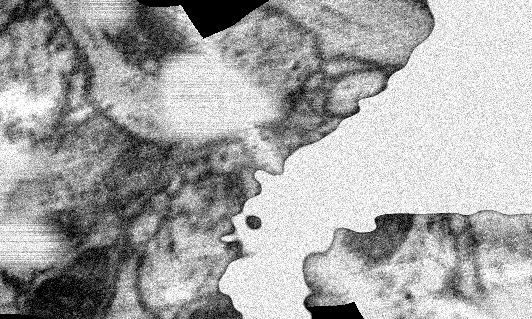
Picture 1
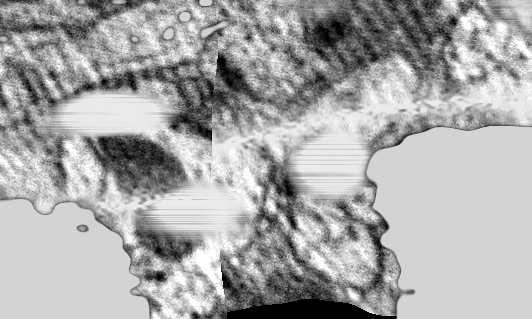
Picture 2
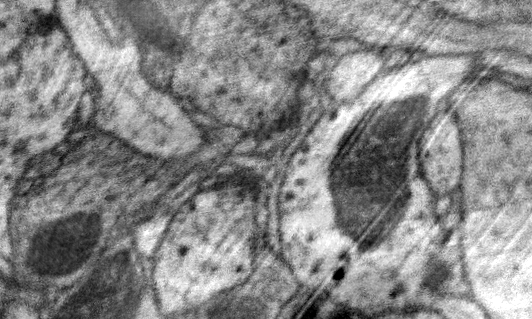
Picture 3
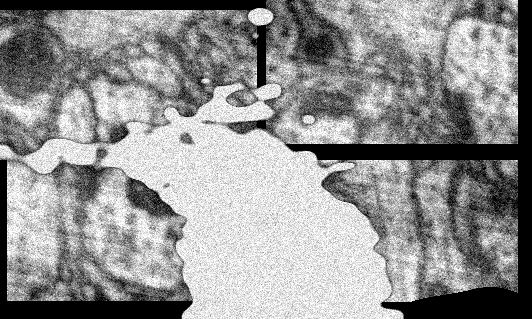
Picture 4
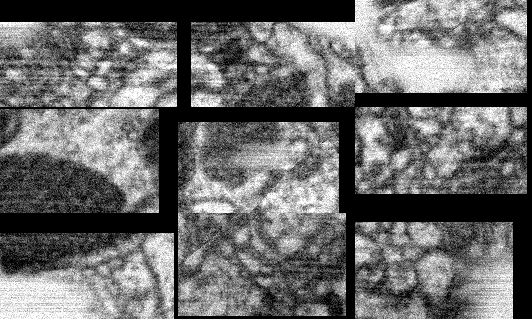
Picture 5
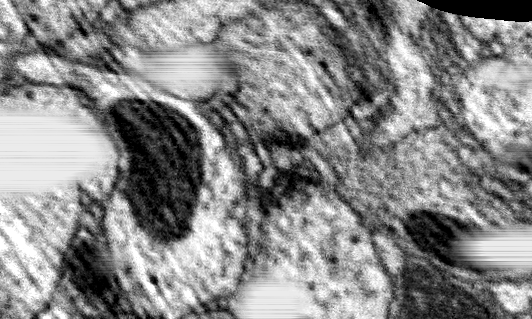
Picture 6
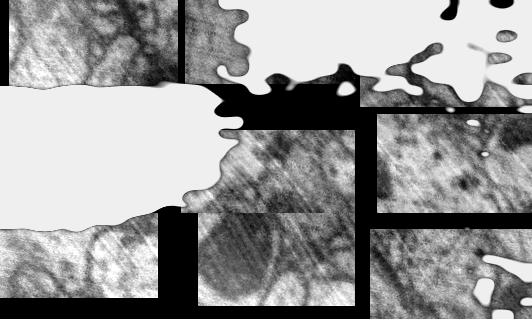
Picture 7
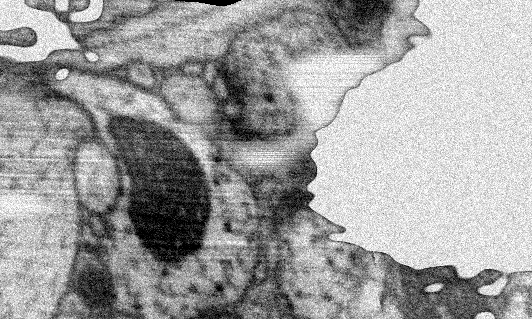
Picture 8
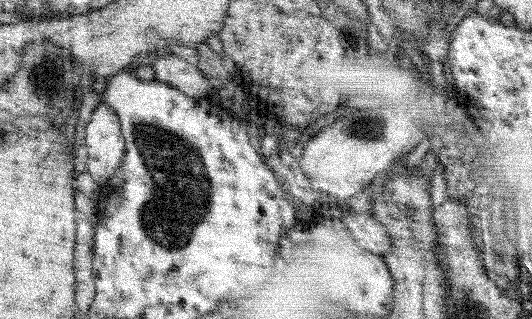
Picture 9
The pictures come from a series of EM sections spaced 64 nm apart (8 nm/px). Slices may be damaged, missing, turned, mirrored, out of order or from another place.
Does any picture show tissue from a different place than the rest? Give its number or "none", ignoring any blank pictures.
5

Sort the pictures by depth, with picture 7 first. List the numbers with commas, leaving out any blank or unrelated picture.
7, 4, 9, 2, 1, 3, 8, 6

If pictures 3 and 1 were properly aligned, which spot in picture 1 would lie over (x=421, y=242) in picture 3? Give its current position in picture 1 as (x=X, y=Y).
(x=430, y=252)

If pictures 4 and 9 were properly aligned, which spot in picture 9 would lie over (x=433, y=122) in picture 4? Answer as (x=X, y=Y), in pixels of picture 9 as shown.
(x=445, y=119)

